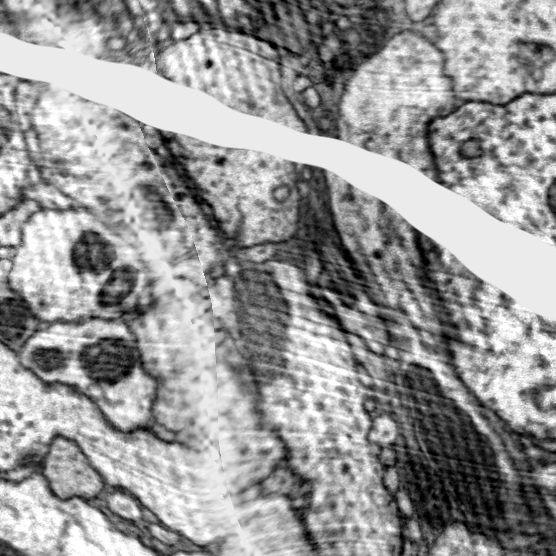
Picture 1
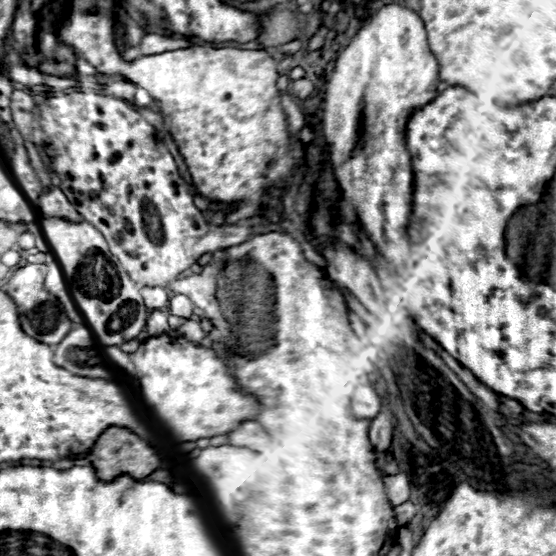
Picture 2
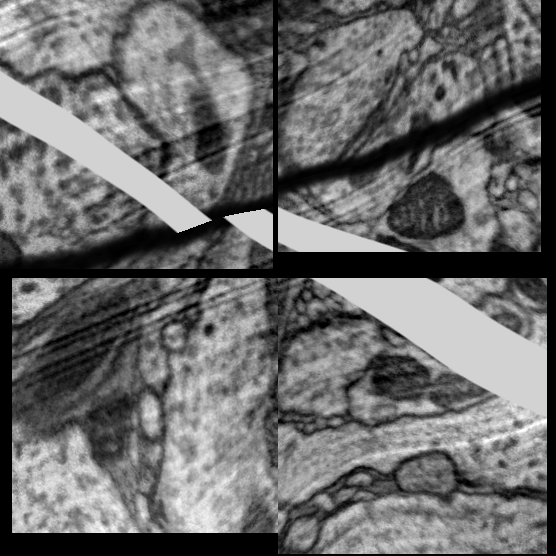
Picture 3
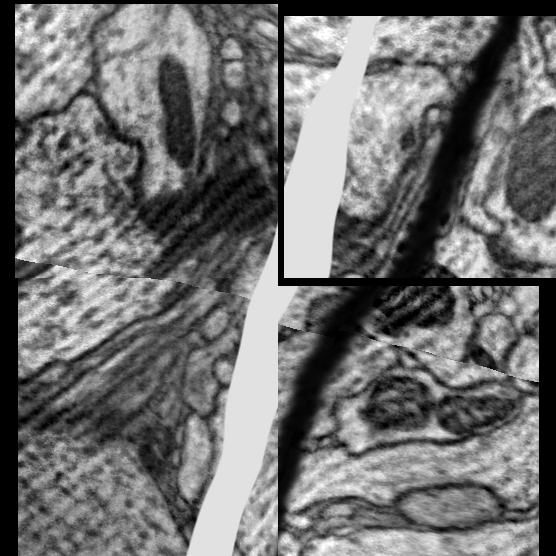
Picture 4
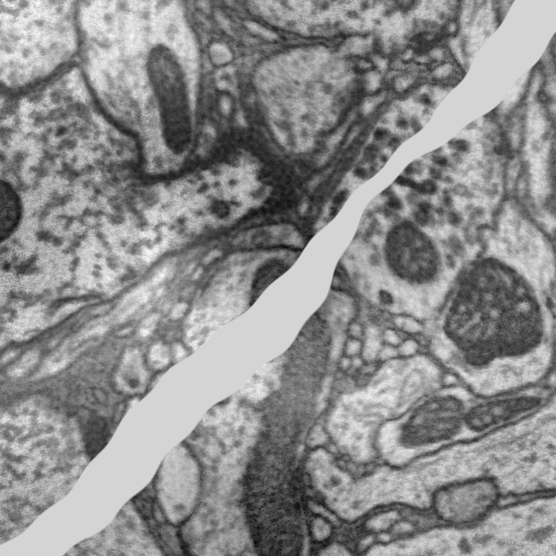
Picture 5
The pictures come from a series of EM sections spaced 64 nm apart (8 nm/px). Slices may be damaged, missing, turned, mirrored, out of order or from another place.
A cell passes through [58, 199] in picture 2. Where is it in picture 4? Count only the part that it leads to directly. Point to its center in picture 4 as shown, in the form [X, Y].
[472, 208]

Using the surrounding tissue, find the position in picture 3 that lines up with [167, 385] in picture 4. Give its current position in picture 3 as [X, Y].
[114, 346]

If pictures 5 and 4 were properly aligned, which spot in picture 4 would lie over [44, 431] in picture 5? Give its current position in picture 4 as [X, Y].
[99, 436]

